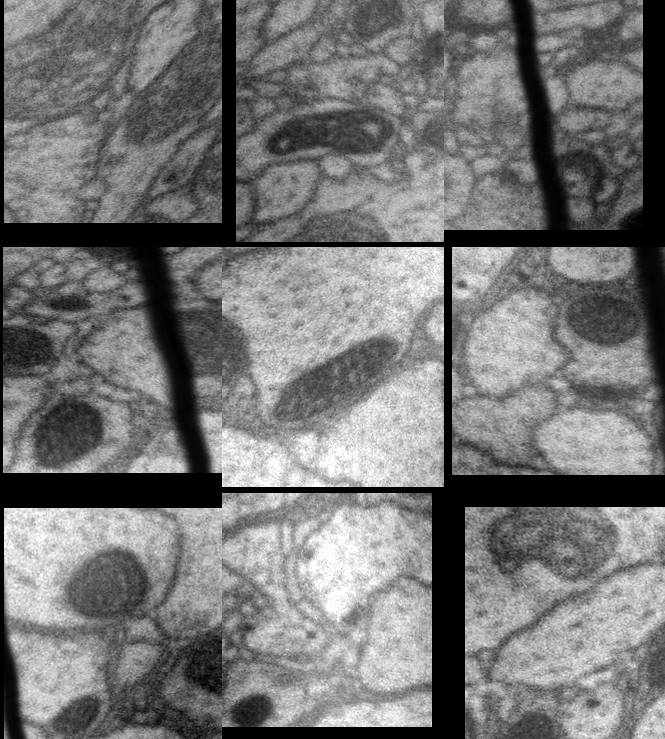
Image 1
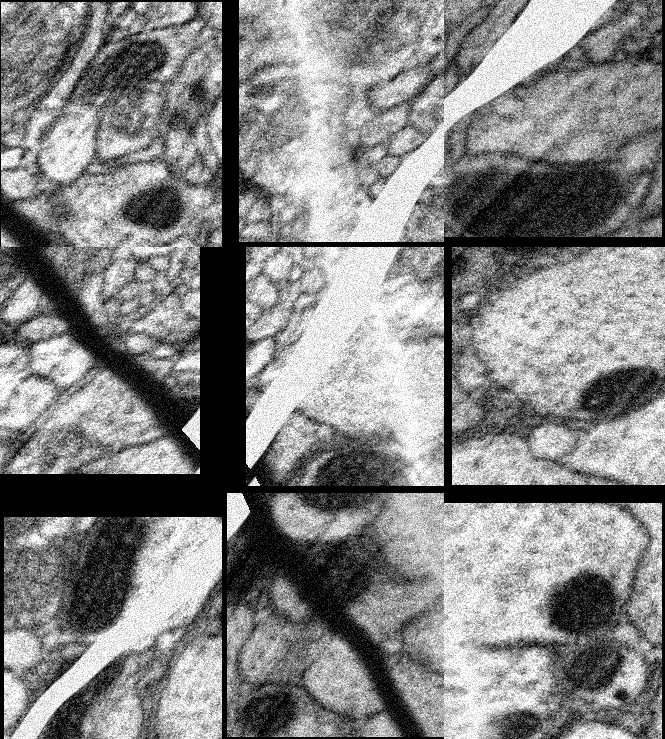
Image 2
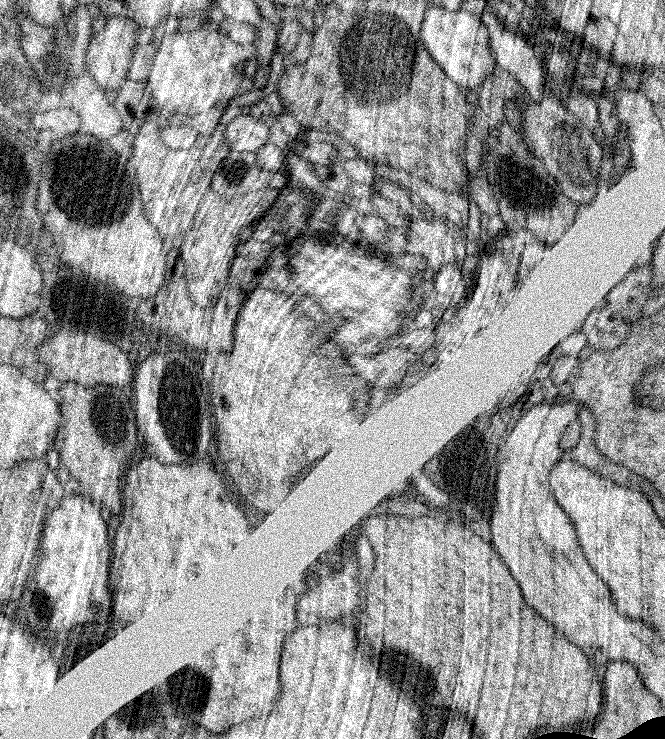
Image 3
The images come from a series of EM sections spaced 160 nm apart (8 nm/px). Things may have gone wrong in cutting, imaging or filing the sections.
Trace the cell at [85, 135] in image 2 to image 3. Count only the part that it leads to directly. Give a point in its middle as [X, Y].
[459, 42]

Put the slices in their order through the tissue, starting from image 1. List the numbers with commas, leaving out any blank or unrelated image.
1, 2, 3

